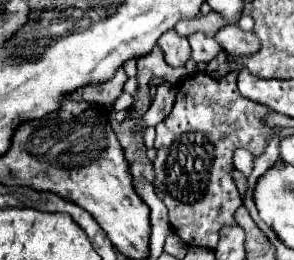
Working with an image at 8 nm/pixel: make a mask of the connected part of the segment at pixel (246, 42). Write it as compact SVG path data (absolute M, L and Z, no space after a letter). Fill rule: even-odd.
M224 26L222 30L216 32L216 40L226 48L228 54L238 54L238 56L250 56L260 50L260 40L256 38L254 32L242 32L238 26L228 28Z

